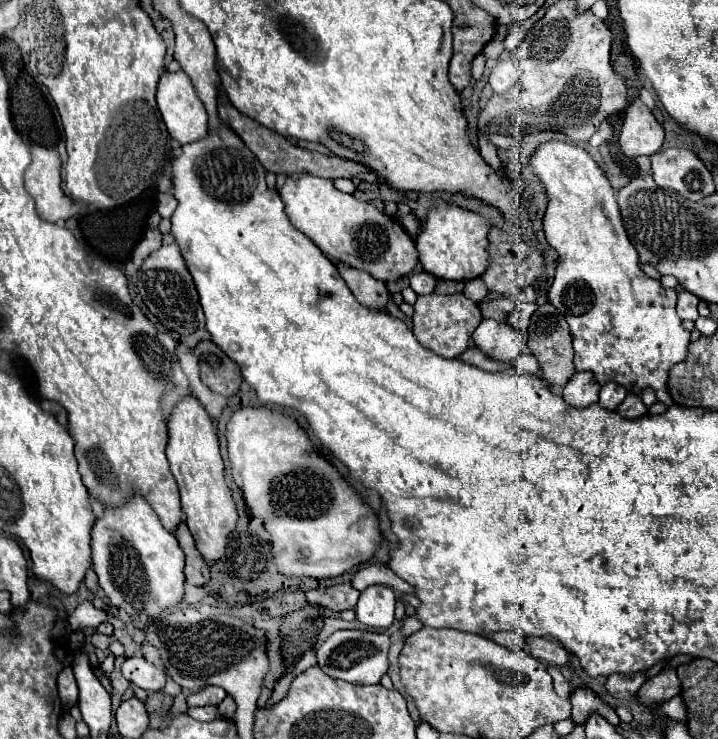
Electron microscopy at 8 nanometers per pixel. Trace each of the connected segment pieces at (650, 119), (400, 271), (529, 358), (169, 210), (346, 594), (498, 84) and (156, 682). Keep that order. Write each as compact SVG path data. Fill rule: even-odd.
M635 98L625 112L619 146L629 158L653 156L663 146L663 128L641 98Z
M291 174L281 188L281 198L291 224L309 236L329 260L365 270L381 282L399 280L415 268L415 240L401 228L401 224L379 212L375 206L339 192L331 180L311 174Z
M531 354L520 355L514 362L514 368L517 372L536 374L539 370L539 364Z
M159 194L159 198L157 198L157 212L161 214L161 218L171 218L175 208L177 208L177 200L171 194Z
M347 582L347 584L337 584L329 588L315 588L307 592L309 604L333 610L333 612L343 612L347 608L355 608L359 600L359 592Z
M501 60L489 74L489 84L495 94L507 92L517 82L517 64L513 60Z
M143 656L127 658L127 660L123 662L121 672L123 672L123 676L125 676L131 684L135 684L135 686L139 686L139 688L143 688L143 690L147 690L147 692L159 692L159 690L163 690L165 680L167 680L165 672L159 670L157 666L149 664Z

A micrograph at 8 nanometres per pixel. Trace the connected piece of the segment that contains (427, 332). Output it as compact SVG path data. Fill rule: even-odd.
M427 294L419 296L413 305L412 331L421 346L429 348L431 352L443 356L443 358L457 358L467 350L467 342L473 334L473 330L483 320L477 304L463 294L453 296L441 296L441 294Z

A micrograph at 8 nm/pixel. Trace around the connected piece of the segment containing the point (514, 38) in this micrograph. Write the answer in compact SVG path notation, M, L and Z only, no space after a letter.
M511 24L507 38L505 38L505 50L513 52L519 46L519 42L523 40L523 36L525 36L525 28L521 24Z

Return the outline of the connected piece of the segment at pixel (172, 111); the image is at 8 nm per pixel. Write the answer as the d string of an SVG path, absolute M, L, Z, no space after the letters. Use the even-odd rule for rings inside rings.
M179 70L179 72L163 72L159 86L157 86L157 106L161 110L161 116L165 120L167 132L171 138L175 138L179 144L189 144L195 140L201 140L209 134L207 130L207 112L203 108L203 102L197 98L197 92L191 84L191 78Z

